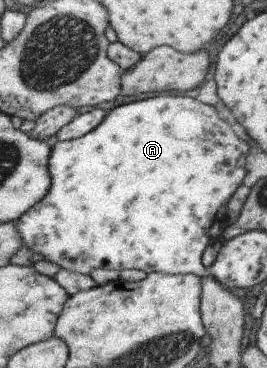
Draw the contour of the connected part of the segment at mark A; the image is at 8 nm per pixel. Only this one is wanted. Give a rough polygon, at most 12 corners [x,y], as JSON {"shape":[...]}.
{"shape":[[163,94],[53,144],[59,270],[205,279],[249,144]]}

